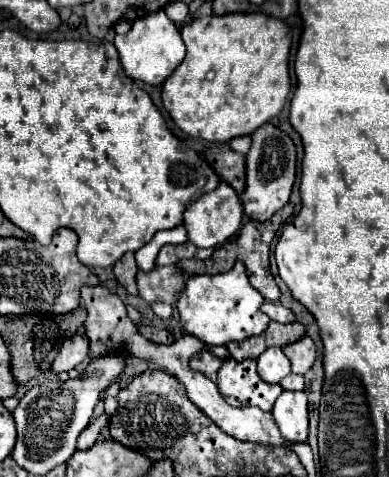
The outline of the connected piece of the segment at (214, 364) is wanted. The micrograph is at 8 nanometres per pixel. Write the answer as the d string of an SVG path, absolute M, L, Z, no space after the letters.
M205 350L205 352L197 354L197 356L193 356L191 362L189 362L189 366L191 366L195 372L201 372L201 374L213 378L213 376L217 376L217 372L219 372L219 368L221 368L221 362L223 362L221 358L213 356L209 350Z

